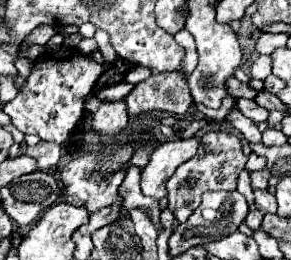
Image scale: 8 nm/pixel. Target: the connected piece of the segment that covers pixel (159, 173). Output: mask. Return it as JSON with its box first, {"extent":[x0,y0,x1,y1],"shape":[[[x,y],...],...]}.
{"extent":[142,139,200,199],"shape":[[[176,139],[176,141],[166,141],[162,143],[150,157],[150,163],[142,169],[142,187],[146,197],[162,199],[166,197],[166,181],[172,177],[172,173],[194,157],[198,151],[200,139]]]}

